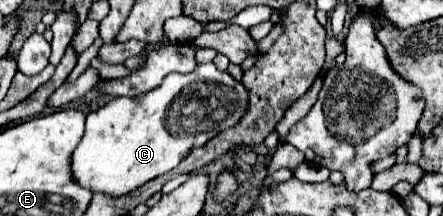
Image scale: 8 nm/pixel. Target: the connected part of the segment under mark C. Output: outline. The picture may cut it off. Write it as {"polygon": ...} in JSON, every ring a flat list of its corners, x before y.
{"polygon":[[209,62,209,64,199,64,199,66,197,66,193,72,189,72,189,74,169,74,169,78,165,78,165,82,163,82,157,90,153,90,153,92,149,92,149,94,143,94,141,98,115,98,115,100,109,100,109,102,107,102,105,106,101,106,99,110,87,114,85,134,83,134,79,146,77,146,77,148,73,150,73,154,71,154,73,180,75,180,79,186,85,186,85,188,91,190,91,192,101,192,101,194,105,194,105,196,109,196,109,198,121,198,121,196,137,190,137,188,143,186,145,182,149,182,149,180,153,180,153,178,157,178,157,176,173,170,173,168,181,162,181,158,185,158,185,154,189,154,189,150,193,150,193,146,203,146,205,142,209,142,209,138,213,138,213,134,219,134,221,130,225,130,225,128,229,128,229,126,235,126,235,124,241,120,241,114,245,114,245,104,247,104,247,102,249,102,249,94,247,94,247,90,245,90,245,86,241,86,241,82,235,82,227,72,219,72,219,70,215,68,215,64,211,64,211,62]]}

